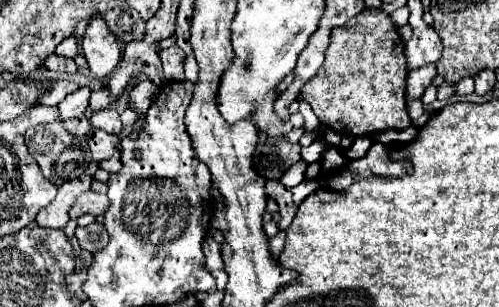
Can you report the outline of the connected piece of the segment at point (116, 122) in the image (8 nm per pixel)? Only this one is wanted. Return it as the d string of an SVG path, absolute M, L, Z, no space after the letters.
M106 107L102 111L96 111L90 117L90 123L98 129L104 129L110 135L120 135L122 133L122 121L120 121L120 113L114 107Z

